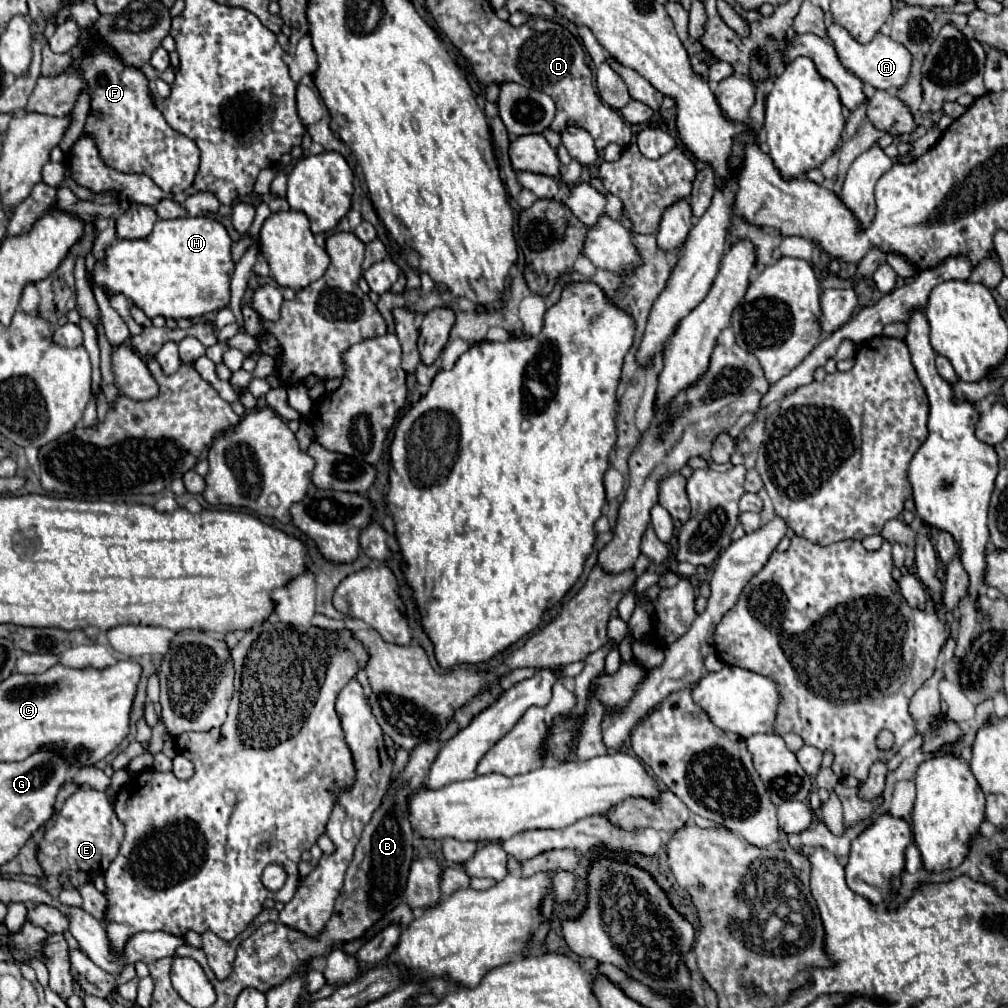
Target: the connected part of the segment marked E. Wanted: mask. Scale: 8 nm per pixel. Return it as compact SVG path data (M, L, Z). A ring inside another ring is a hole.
M80 786L62 806L54 824L46 830L40 842L38 862L48 876L56 876L62 884L82 886L104 874L110 862L116 858L120 840L124 838L124 826L116 818L108 796L88 786Z

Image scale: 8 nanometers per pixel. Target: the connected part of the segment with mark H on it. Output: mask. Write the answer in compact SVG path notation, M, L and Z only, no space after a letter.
M212 218L158 220L150 238L118 238L108 246L104 264L94 264L94 282L106 292L124 294L148 318L200 318L230 304L230 274L236 266L230 248L226 228Z

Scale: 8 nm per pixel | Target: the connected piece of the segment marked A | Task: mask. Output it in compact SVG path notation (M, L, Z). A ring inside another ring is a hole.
M830 22L826 30L828 30L828 38L836 48L838 60L844 64L844 68L848 68L848 72L858 76L862 82L870 82L874 88L880 88L880 90L898 90L906 84L912 56L902 44L890 40L884 34L876 34L868 44L860 44L836 22Z

